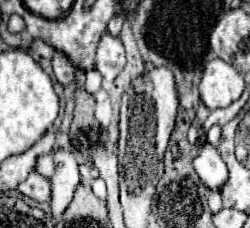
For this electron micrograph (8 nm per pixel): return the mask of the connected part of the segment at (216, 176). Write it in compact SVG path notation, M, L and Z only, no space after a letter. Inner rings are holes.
M204 143L200 147L198 157L194 159L194 169L202 183L212 191L220 191L224 187L224 181L228 181L228 167L224 165L218 149L214 149L210 143Z

